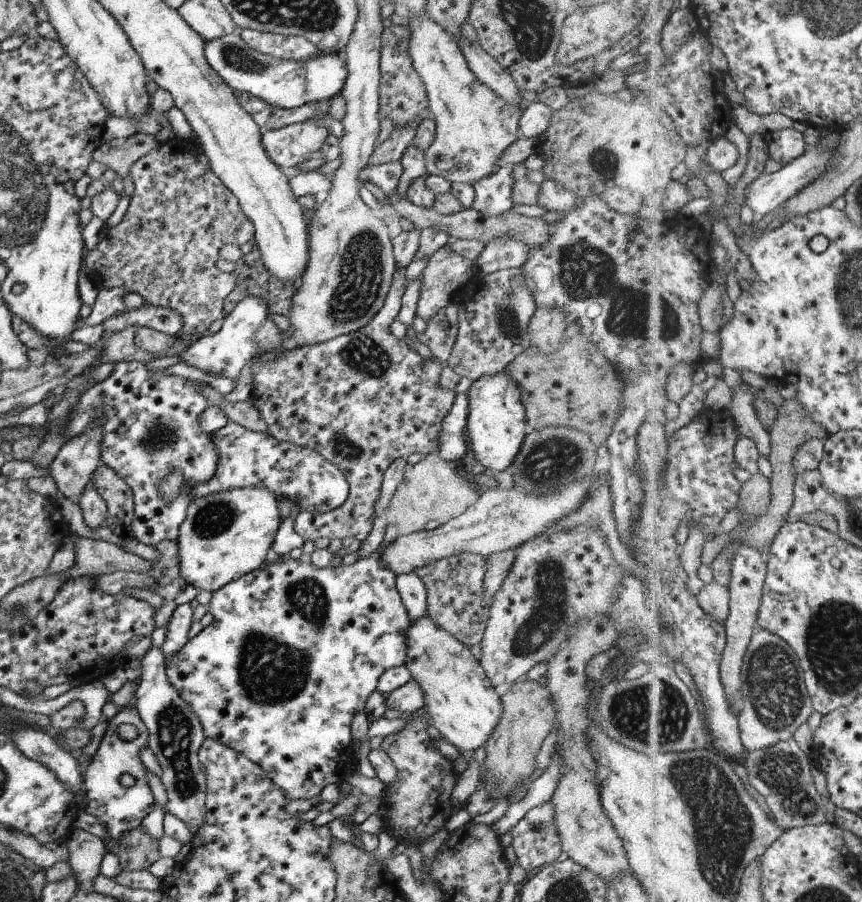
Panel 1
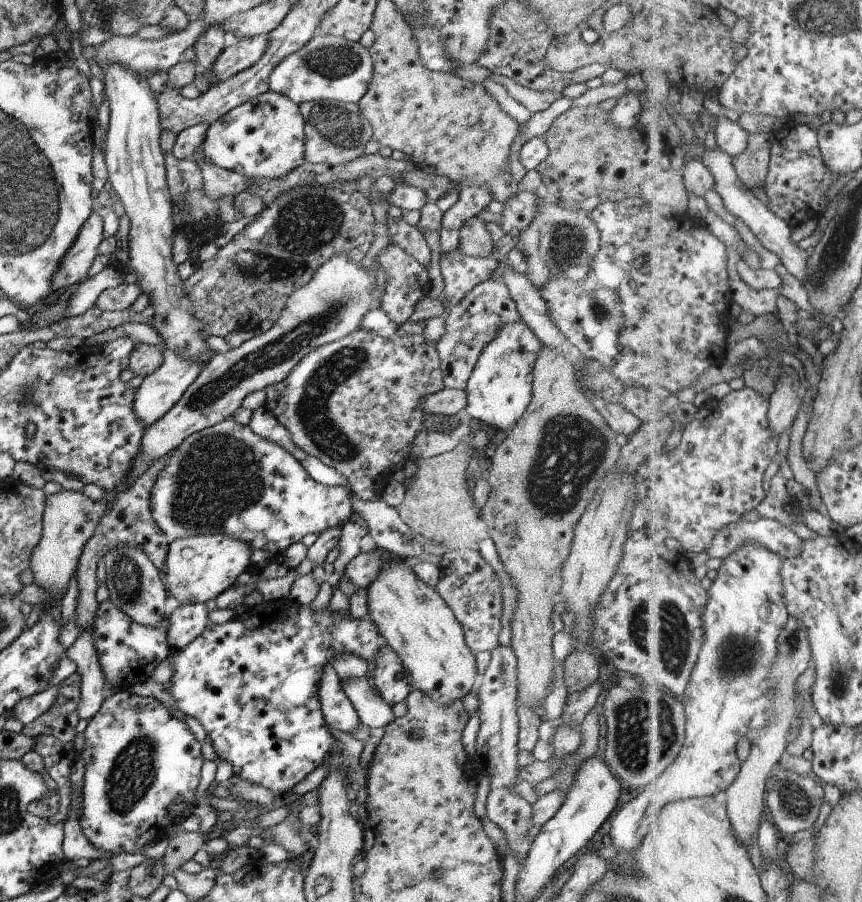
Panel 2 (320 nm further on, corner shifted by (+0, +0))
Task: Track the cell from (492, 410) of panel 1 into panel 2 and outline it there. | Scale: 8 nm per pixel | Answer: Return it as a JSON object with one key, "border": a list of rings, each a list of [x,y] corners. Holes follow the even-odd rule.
{"border":[[[519,318],[514,323],[501,325],[496,330],[496,335],[481,349],[473,370],[469,375],[464,388],[466,394],[466,405],[463,413],[469,414],[470,418],[475,418],[479,422],[484,422],[487,426],[492,426],[504,433],[510,431],[515,421],[524,413],[526,406],[530,403],[532,393],[532,368],[537,353],[542,348],[542,344],[529,330],[525,323]]]}

